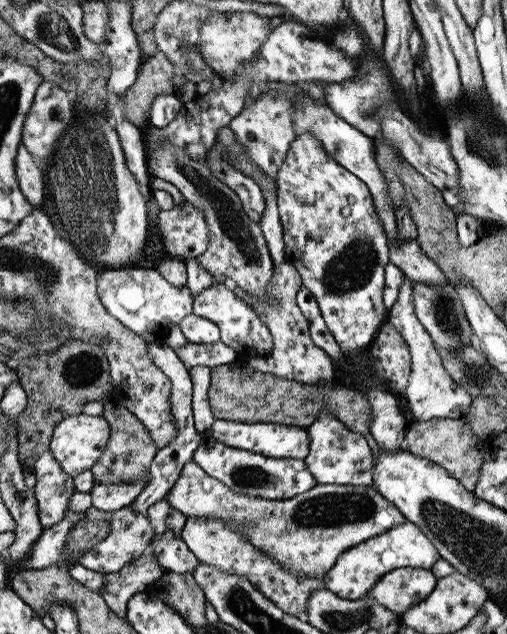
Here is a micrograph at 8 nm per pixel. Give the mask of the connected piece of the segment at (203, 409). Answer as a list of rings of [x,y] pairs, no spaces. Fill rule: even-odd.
[[[195,367],[189,371],[189,379],[193,381],[193,393],[191,393],[191,407],[193,407],[193,421],[195,429],[199,433],[209,433],[211,425],[215,423],[207,391],[211,387],[211,373],[213,367]]]

